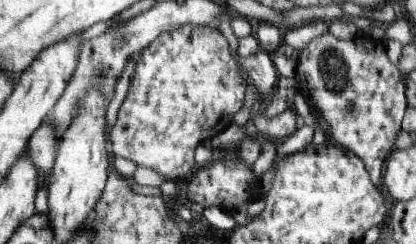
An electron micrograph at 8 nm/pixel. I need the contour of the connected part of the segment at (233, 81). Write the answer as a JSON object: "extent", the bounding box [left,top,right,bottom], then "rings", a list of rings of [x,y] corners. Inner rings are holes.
{"extent":[110,24,247,180],"rings":[[[191,24],[178,26],[178,29],[165,32],[156,38],[147,48],[143,48],[140,57],[136,60],[136,67],[130,79],[130,89],[128,89],[127,96],[119,108],[116,123],[110,130],[115,157],[130,159],[130,161],[134,161],[138,166],[151,167],[162,175],[170,177],[171,180],[173,180],[175,176],[188,173],[188,168],[195,164],[194,151],[196,151],[196,147],[198,147],[202,141],[206,141],[206,139],[213,141],[216,136],[219,136],[223,131],[226,131],[226,129],[233,125],[234,113],[240,110],[242,105],[244,105],[247,81],[240,75],[236,60],[230,51],[228,40],[226,40],[226,37],[217,29]]]}

